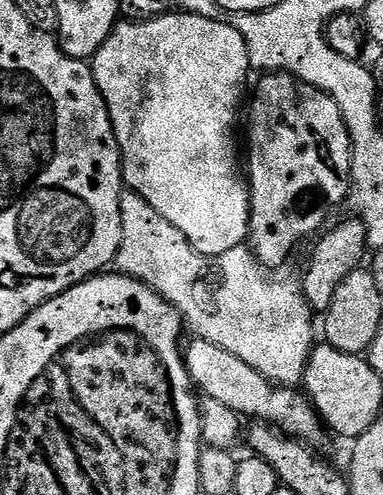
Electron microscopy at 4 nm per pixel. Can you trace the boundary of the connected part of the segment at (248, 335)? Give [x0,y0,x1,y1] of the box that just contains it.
[113,191,317,387]

